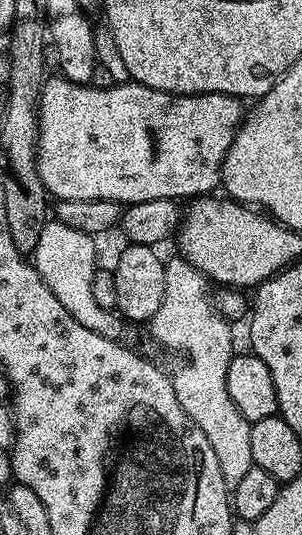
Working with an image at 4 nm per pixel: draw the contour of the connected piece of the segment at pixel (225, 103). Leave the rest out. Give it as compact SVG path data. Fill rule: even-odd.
M62 75L44 80L43 88L39 91L39 139L35 150L35 170L41 177L41 183L47 188L48 194L59 201L69 199L109 199L121 207L133 203L145 203L149 199L169 199L175 201L179 197L194 199L211 195L220 188L221 166L229 147L235 138L235 132L245 120L244 102L238 97L230 97L224 93L166 93L153 87L145 87L138 83L114 84L104 89L96 85L78 85Z

